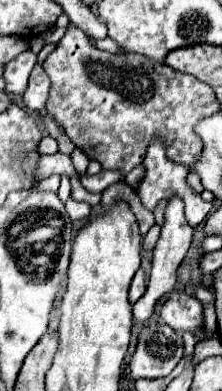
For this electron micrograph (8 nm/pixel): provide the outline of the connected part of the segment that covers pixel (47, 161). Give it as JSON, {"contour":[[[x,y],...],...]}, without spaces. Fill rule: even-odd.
{"contour":[[[55,153],[55,155],[41,155],[39,161],[37,161],[37,181],[49,177],[49,175],[69,175],[69,177],[77,177],[75,173],[75,167],[71,163],[69,157],[61,155],[61,153]]]}

